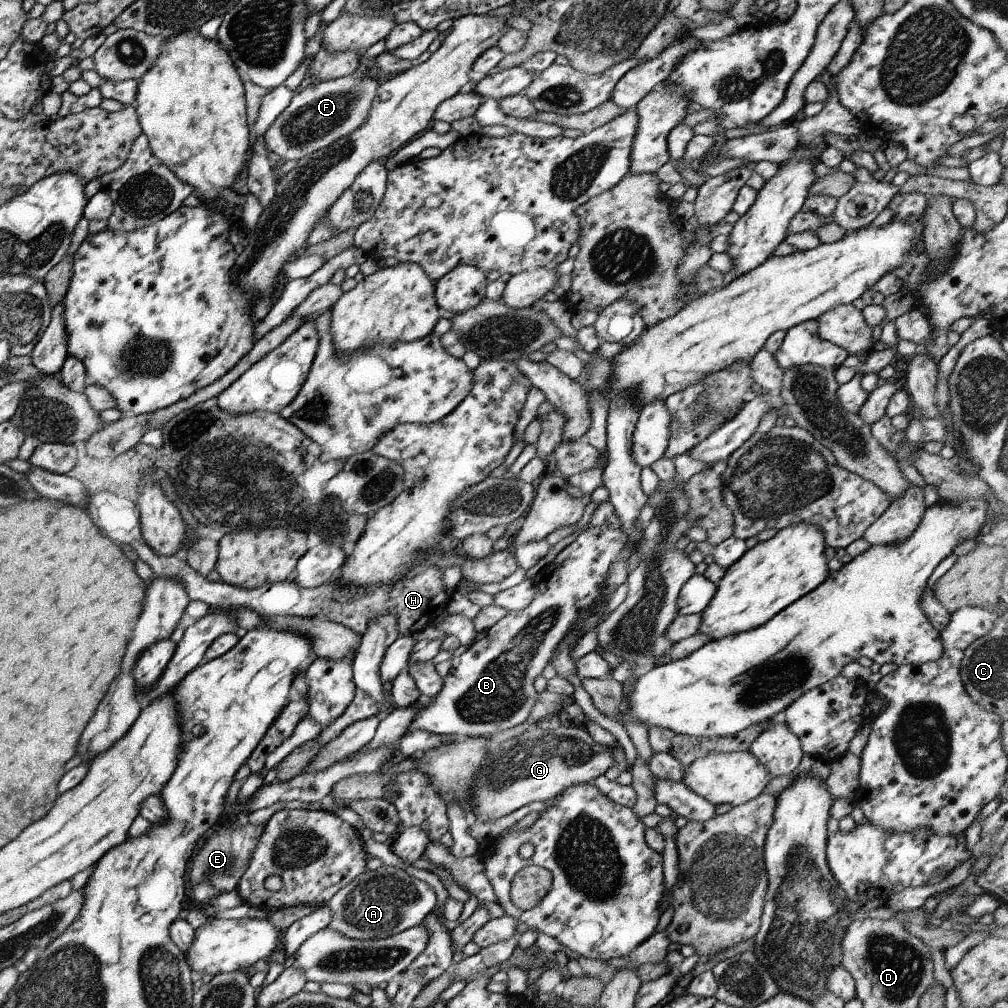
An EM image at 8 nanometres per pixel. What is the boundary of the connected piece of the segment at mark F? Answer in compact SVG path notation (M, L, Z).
M351 74L333 80L310 84L298 93L293 93L286 107L275 117L269 128L262 133L267 151L275 152L279 158L298 161L300 158L329 146L343 138L365 122L368 110L379 83L372 77L355 77Z

